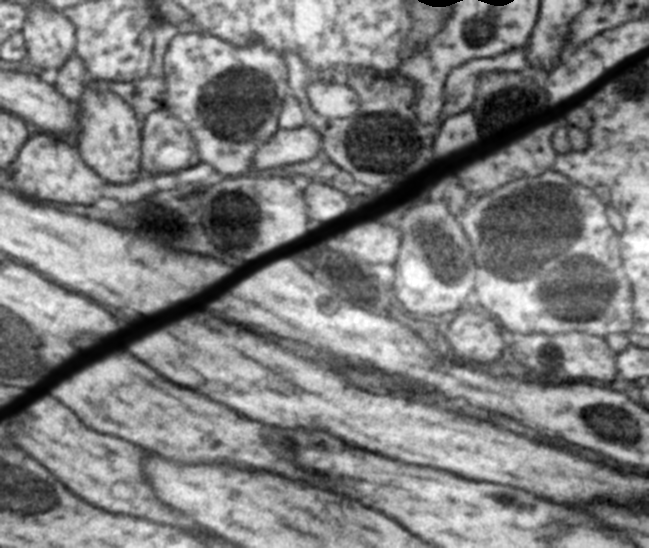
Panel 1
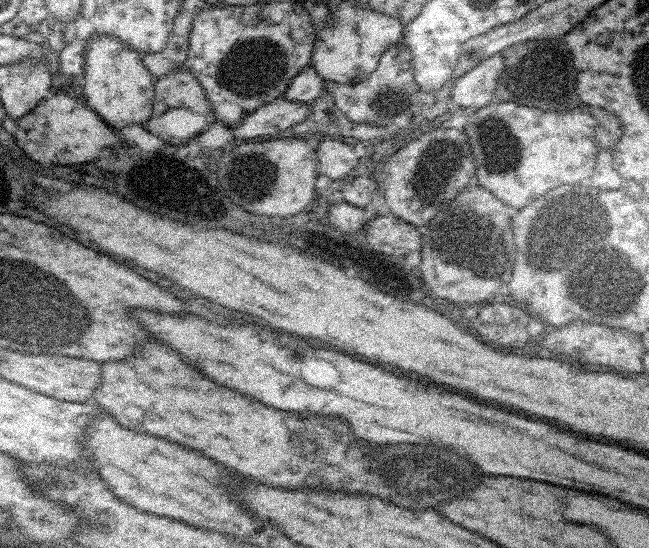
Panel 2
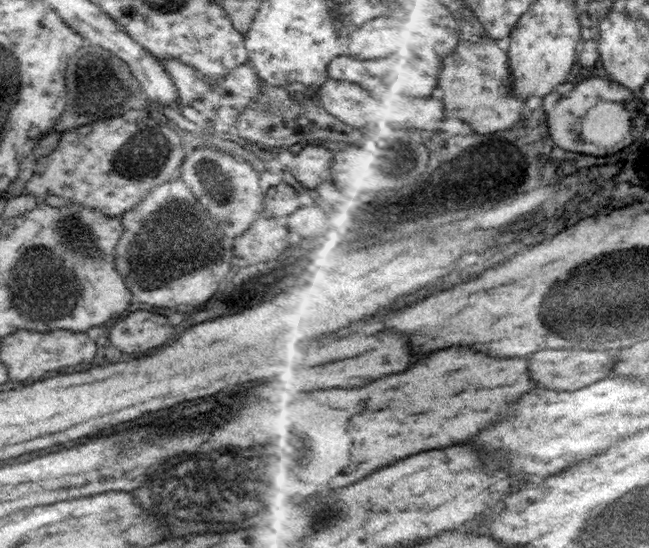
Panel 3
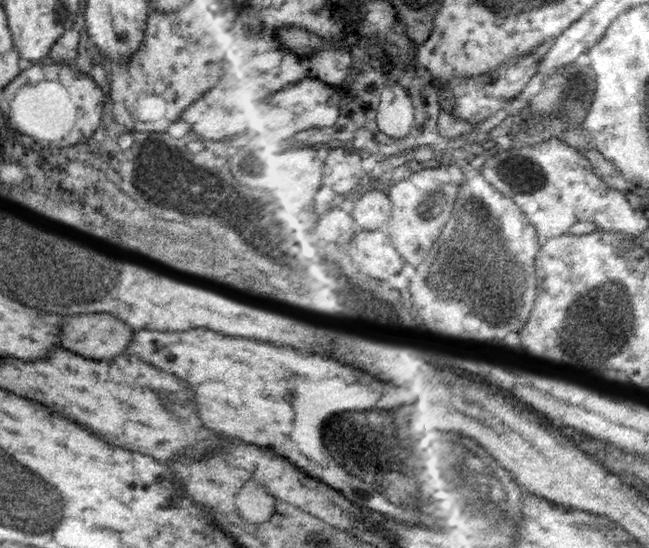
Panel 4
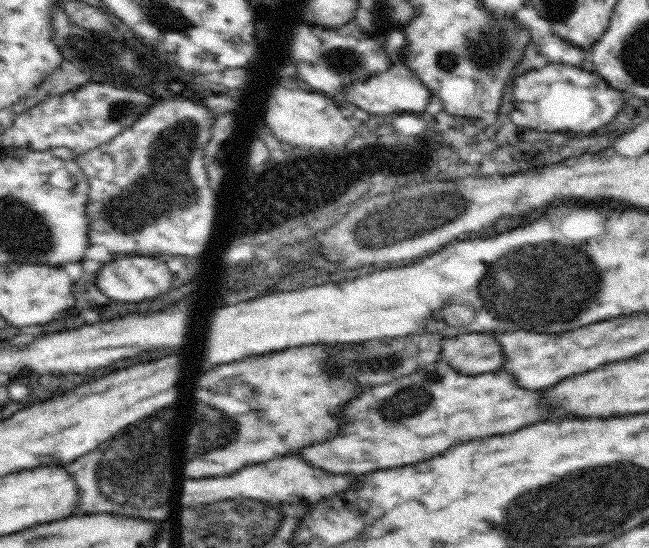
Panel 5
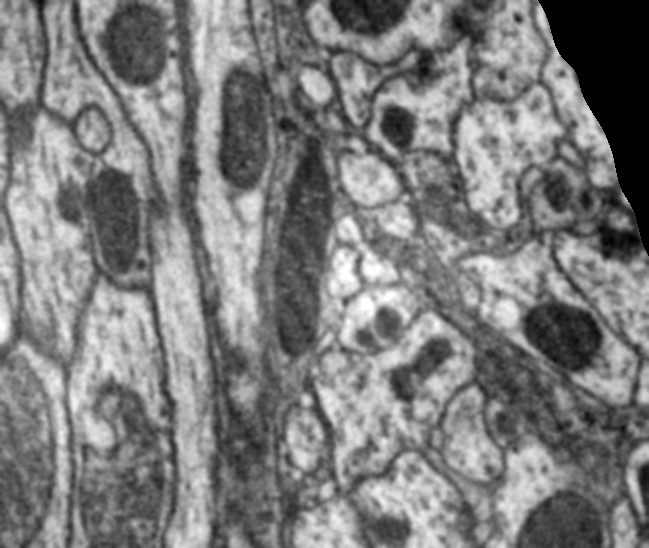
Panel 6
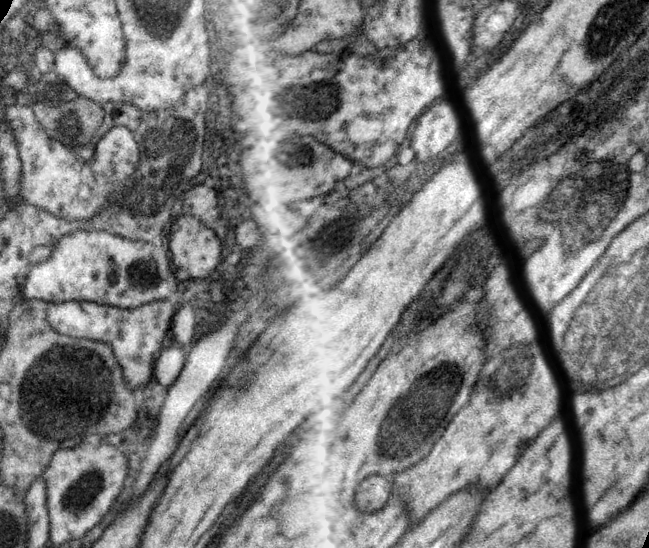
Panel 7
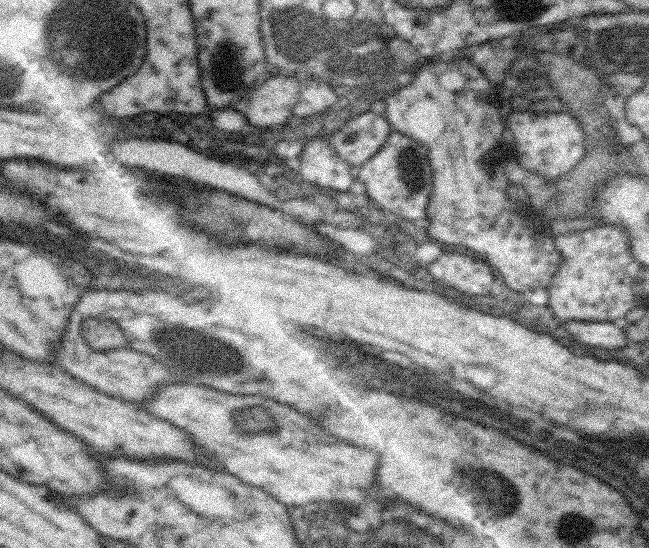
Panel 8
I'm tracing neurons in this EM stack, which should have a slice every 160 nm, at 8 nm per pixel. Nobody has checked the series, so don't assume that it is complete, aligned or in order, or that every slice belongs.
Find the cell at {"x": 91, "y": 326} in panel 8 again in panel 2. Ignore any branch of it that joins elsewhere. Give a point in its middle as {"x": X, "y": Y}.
{"x": 68, "y": 379}

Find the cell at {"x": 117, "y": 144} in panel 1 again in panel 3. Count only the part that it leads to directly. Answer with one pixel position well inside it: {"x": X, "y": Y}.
{"x": 544, "y": 45}

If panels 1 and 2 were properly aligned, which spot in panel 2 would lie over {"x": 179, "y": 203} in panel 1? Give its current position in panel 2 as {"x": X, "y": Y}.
{"x": 193, "y": 168}

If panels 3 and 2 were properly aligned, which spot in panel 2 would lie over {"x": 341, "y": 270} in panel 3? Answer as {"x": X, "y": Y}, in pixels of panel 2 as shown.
{"x": 307, "y": 282}

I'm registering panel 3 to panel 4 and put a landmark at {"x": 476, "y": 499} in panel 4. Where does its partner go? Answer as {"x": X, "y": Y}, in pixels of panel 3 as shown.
{"x": 155, "y": 501}

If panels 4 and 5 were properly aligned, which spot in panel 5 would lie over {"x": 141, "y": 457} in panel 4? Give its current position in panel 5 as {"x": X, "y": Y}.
{"x": 430, "y": 464}

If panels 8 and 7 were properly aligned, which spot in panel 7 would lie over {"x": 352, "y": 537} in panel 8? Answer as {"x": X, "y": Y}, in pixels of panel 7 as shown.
{"x": 614, "y": 323}

